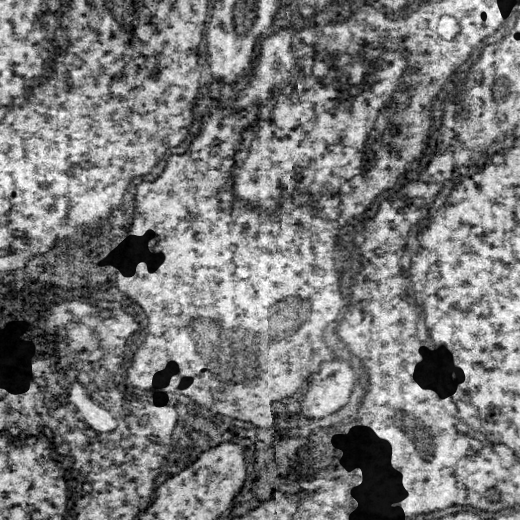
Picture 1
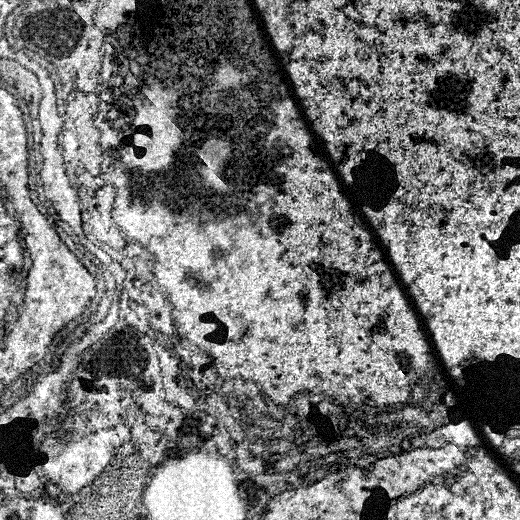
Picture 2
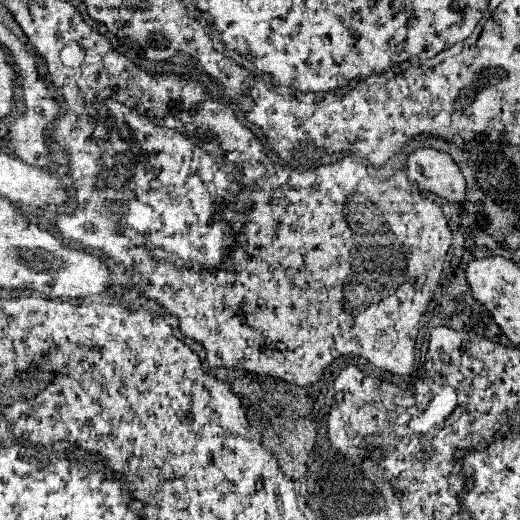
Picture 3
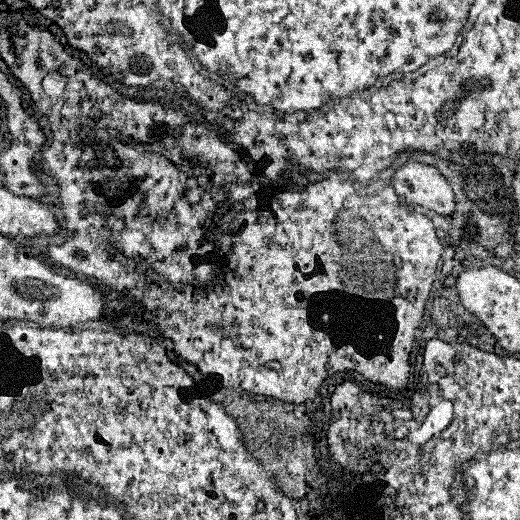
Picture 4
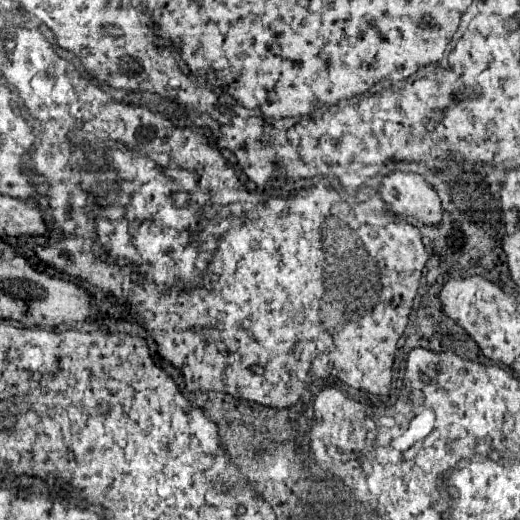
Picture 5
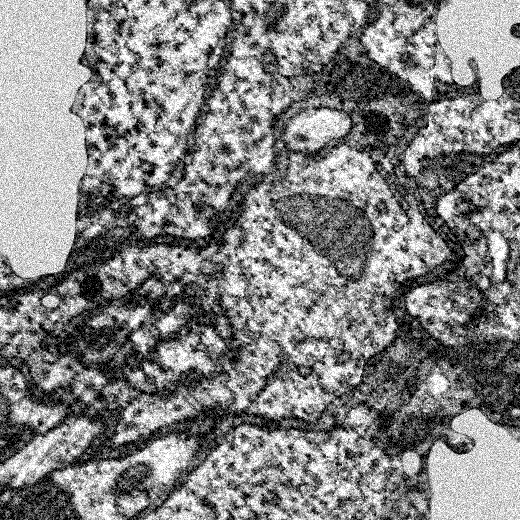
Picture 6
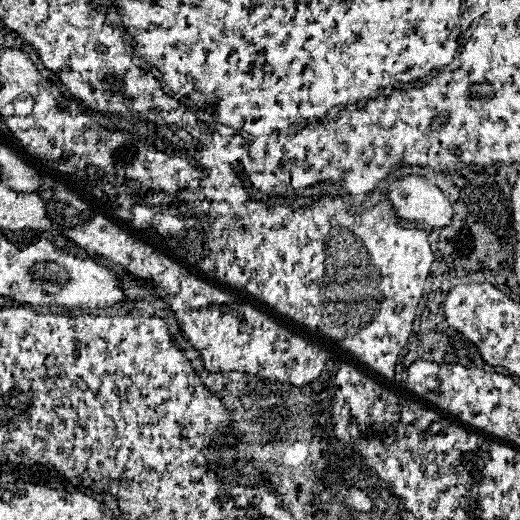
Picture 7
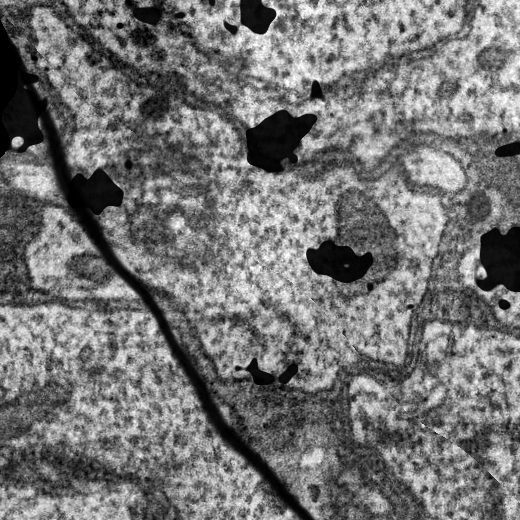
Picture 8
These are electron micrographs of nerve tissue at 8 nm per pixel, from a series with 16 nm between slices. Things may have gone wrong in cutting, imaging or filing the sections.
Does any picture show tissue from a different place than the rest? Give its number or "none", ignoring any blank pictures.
2

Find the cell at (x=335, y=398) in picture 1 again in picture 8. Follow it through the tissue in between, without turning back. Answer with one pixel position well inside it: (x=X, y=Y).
(x=427, y=167)

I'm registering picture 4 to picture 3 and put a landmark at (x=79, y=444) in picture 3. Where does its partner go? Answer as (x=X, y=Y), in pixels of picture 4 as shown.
(x=78, y=472)

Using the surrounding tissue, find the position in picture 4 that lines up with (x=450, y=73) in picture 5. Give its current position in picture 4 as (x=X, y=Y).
(x=461, y=65)

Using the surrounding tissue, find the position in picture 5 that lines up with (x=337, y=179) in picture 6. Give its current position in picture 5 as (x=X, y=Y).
(x=388, y=248)

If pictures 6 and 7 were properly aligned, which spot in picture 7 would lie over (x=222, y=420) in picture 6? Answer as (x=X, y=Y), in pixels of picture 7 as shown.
(x=150, y=300)

